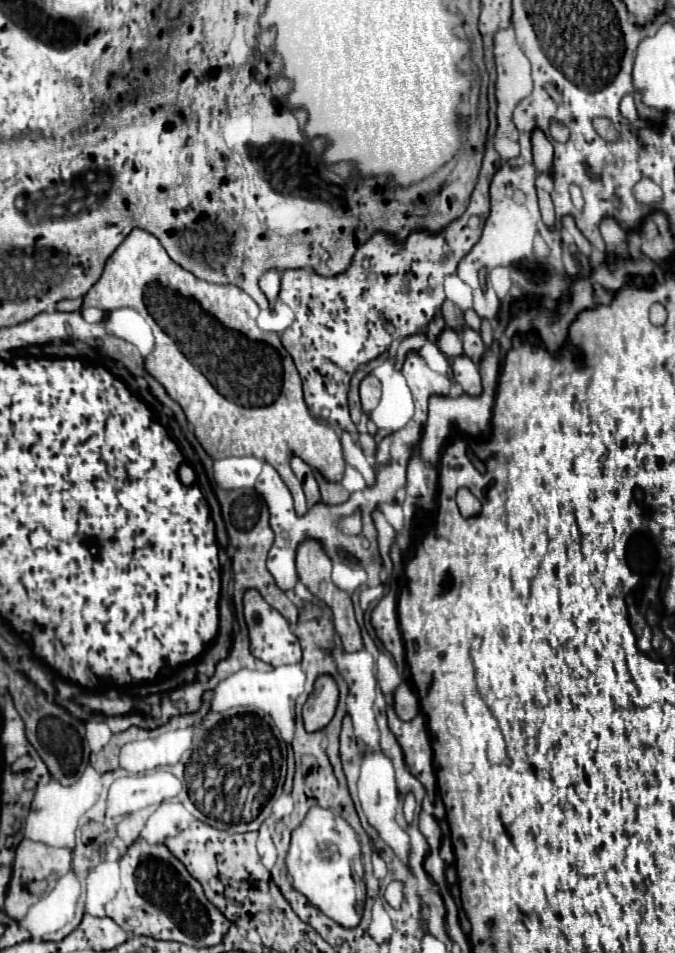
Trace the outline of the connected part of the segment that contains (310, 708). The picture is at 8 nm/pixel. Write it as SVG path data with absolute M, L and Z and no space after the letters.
M320 675L314 683L314 691L310 693L302 717L306 731L318 731L326 727L336 711L338 705L338 685L330 675Z

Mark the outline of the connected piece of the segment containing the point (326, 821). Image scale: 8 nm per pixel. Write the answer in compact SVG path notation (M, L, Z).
M312 807L298 829L292 831L292 843L286 857L292 885L306 895L324 915L346 929L354 929L364 913L364 867L360 843L354 829L332 809Z

